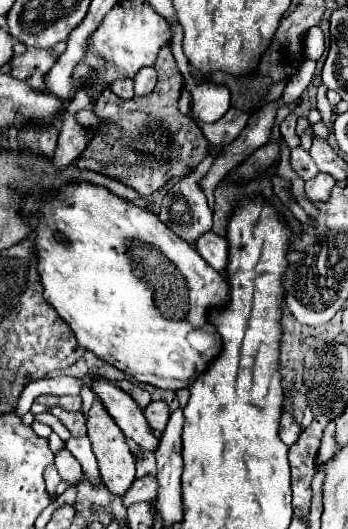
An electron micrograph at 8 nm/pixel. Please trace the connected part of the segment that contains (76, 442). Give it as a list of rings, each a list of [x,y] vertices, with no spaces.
[[[74,436],[66,442],[66,448],[78,458],[78,462],[82,464],[82,470],[86,470],[88,478],[92,482],[96,482],[96,478],[100,478],[100,474],[98,474],[96,458],[94,458],[92,448],[90,448],[90,440],[86,436]]]

